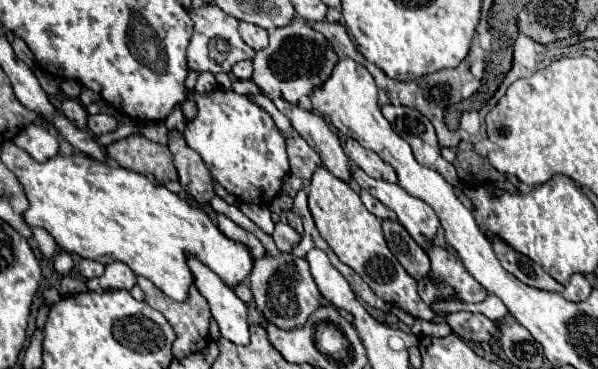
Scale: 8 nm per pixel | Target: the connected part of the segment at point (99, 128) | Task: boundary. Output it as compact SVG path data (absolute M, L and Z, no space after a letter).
M108 114L88 116L88 128L90 128L90 132L94 132L96 136L106 134L106 132L112 132L112 130L116 128L116 118L114 118L114 116L108 116Z

